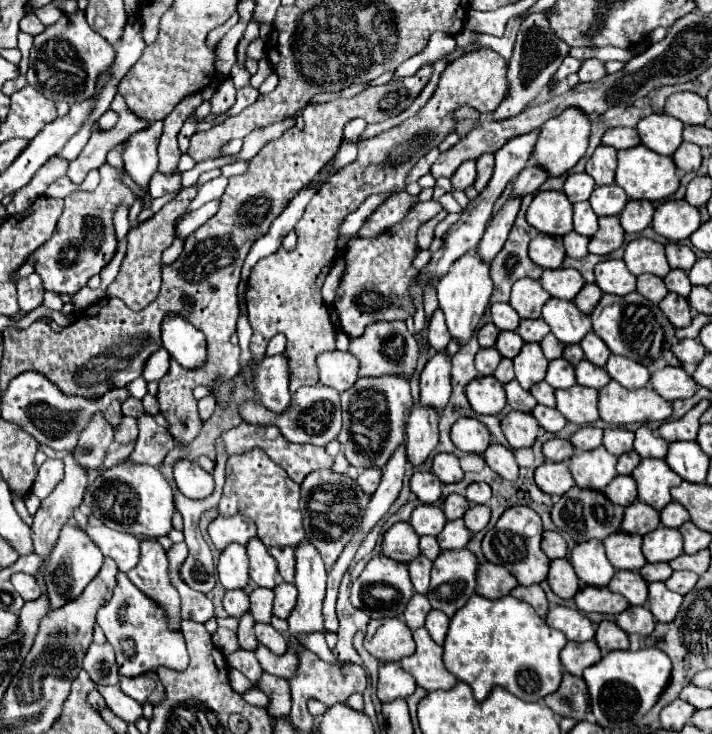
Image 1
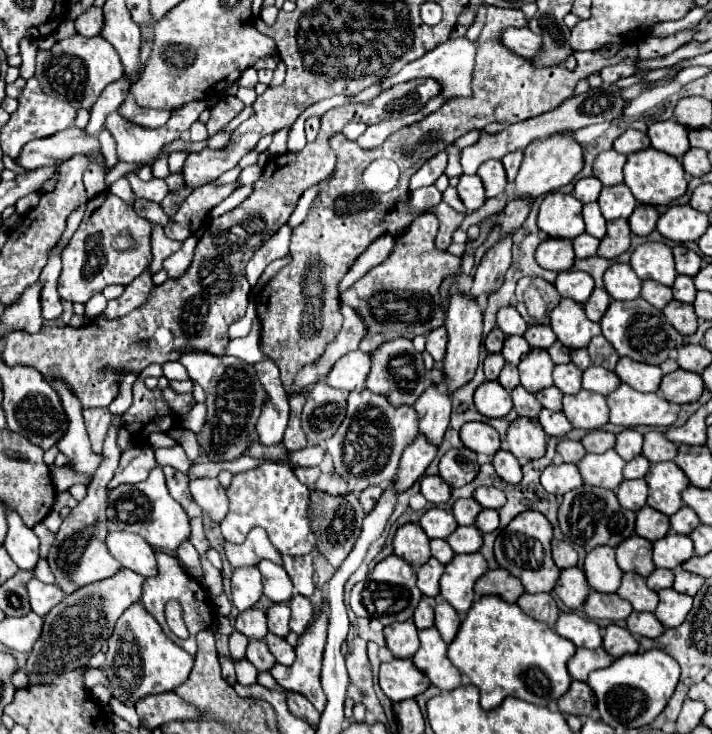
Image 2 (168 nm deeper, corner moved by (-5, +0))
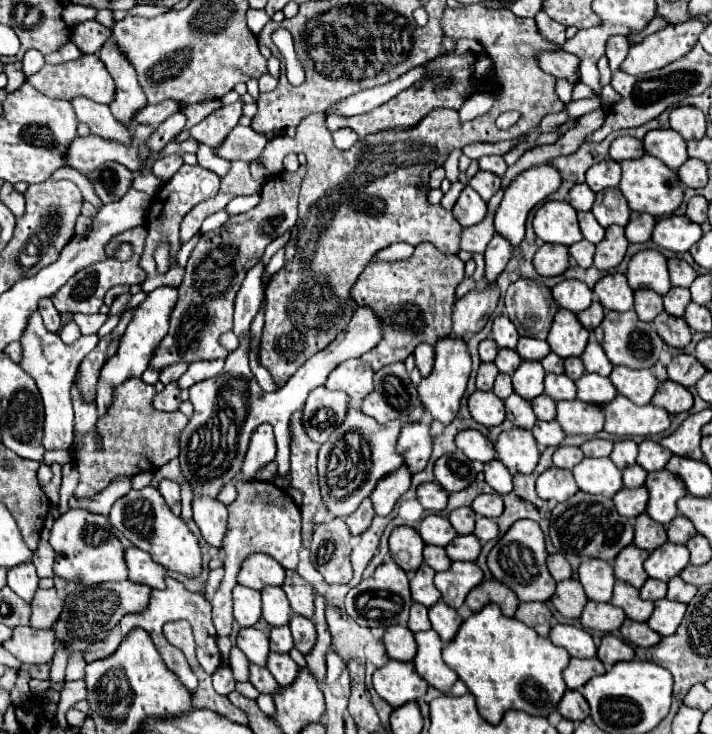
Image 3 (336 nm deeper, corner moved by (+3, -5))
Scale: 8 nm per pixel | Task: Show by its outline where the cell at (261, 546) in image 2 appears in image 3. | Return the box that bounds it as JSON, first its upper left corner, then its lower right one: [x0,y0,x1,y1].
[237,553,285,591]

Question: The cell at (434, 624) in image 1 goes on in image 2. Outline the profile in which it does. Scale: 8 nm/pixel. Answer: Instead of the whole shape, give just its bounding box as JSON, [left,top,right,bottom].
[435,600,461,644]

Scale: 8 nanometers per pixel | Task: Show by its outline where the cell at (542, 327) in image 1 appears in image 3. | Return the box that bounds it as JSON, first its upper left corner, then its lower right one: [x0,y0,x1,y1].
[515,337,551,361]

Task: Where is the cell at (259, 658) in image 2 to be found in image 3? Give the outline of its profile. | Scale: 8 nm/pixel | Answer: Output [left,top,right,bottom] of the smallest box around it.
[249,665,279,695]

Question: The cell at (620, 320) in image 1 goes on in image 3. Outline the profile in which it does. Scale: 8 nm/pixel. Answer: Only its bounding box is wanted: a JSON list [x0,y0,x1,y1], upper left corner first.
[593,311,663,369]

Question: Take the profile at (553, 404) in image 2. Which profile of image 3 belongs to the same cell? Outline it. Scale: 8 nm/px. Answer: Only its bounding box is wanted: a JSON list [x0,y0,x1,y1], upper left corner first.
[531,395,557,421]

